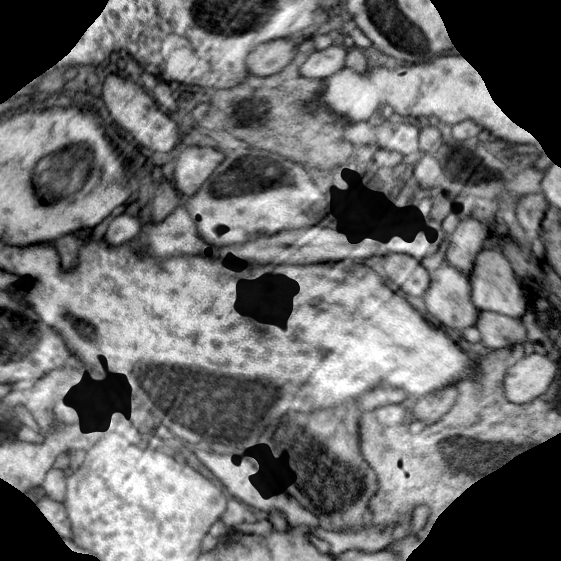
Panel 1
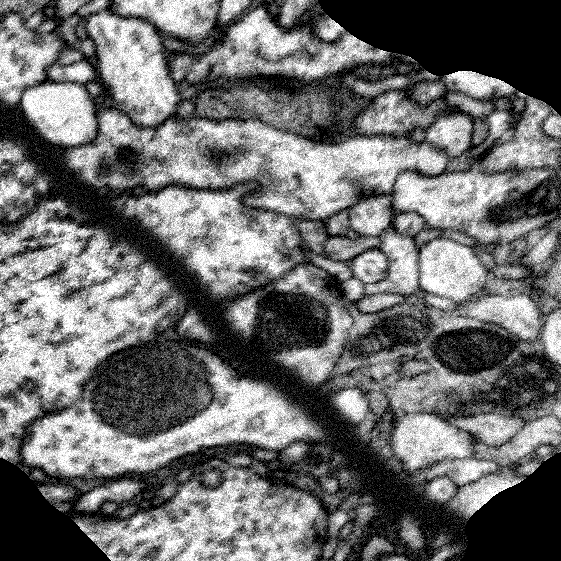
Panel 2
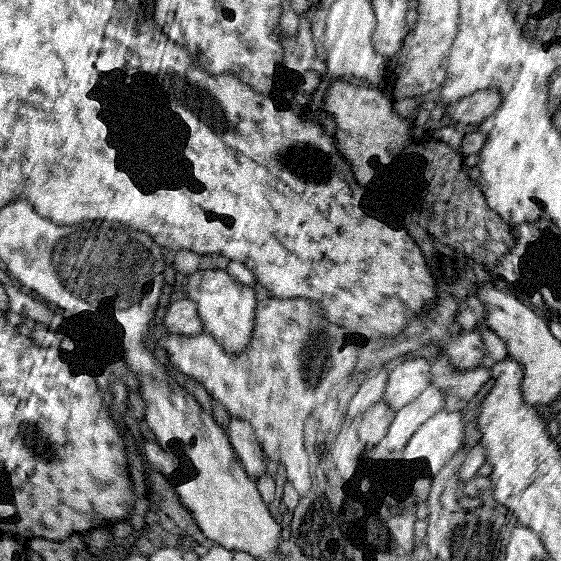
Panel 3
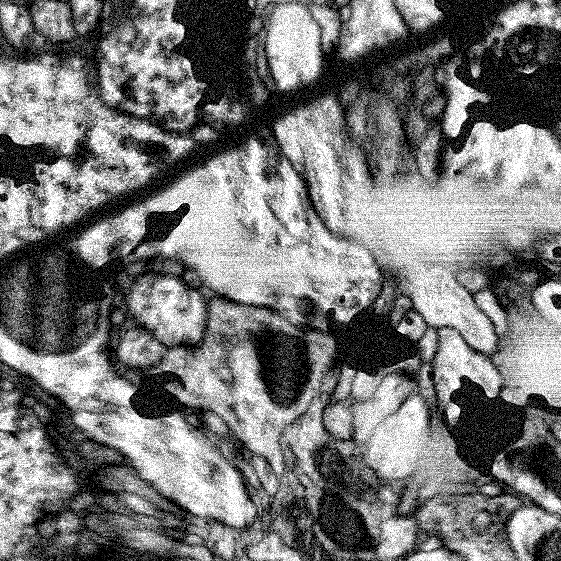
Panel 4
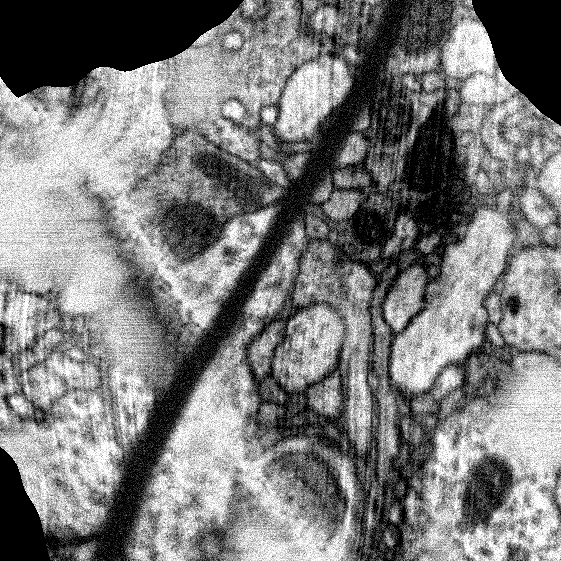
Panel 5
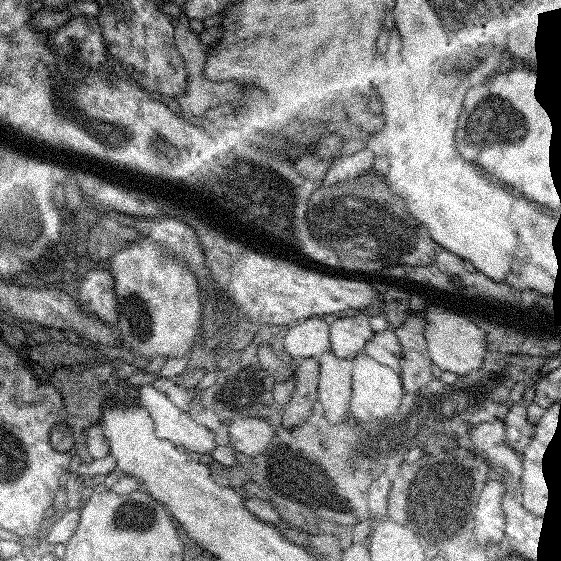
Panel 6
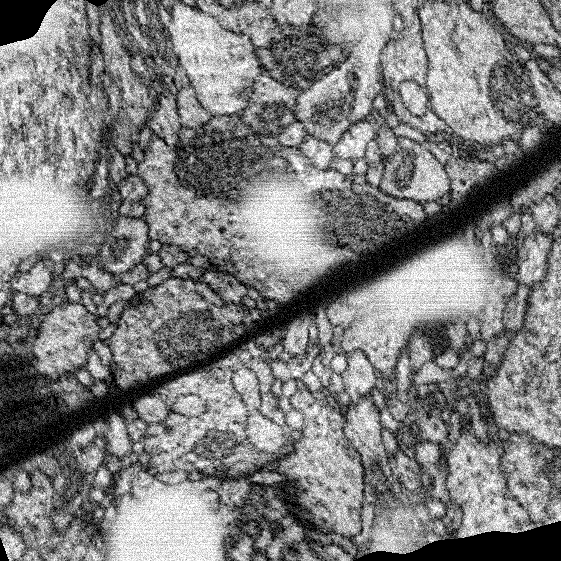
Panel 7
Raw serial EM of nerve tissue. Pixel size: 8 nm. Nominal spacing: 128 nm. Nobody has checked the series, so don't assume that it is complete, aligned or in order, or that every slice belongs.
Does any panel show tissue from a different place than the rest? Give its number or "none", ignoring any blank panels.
7

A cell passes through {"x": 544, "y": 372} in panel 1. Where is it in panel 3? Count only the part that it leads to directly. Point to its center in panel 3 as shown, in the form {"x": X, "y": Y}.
{"x": 526, "y": 334}

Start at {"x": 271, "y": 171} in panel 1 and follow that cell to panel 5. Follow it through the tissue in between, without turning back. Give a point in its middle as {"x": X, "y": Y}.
{"x": 312, "y": 338}

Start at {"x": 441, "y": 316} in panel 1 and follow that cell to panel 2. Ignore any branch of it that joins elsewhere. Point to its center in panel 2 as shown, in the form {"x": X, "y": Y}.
{"x": 370, "y": 215}

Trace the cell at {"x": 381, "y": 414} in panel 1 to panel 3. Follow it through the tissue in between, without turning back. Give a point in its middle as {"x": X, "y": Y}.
{"x": 470, "y": 312}

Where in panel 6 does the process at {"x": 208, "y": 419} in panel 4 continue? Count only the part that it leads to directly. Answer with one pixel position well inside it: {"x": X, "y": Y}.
{"x": 170, "y": 424}

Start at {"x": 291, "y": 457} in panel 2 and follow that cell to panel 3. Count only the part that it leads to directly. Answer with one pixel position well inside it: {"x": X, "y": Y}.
{"x": 154, "y": 456}

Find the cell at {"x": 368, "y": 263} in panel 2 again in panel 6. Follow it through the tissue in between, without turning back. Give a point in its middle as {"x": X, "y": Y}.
{"x": 307, "y": 339}

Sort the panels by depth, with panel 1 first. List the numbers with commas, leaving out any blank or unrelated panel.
1, 6, 5, 3, 4, 2

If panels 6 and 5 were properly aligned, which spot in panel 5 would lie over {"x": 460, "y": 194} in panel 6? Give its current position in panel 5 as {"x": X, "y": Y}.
{"x": 110, "y": 119}

